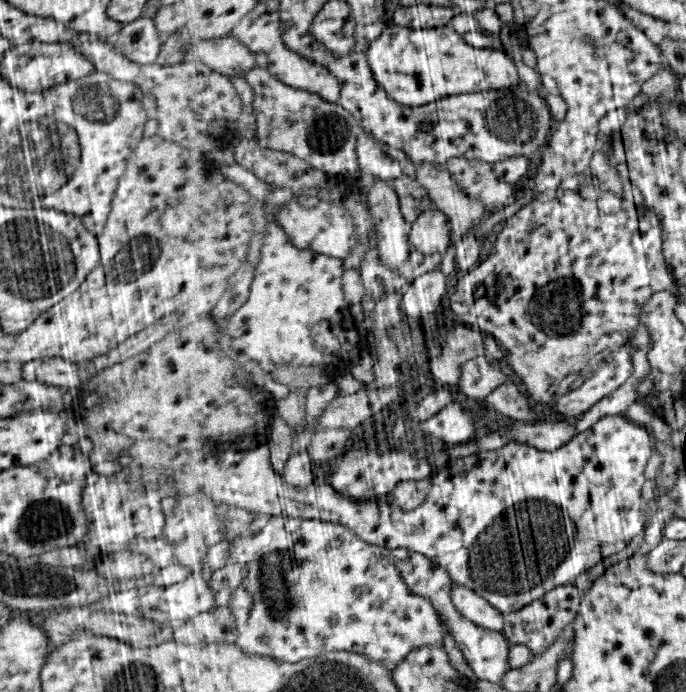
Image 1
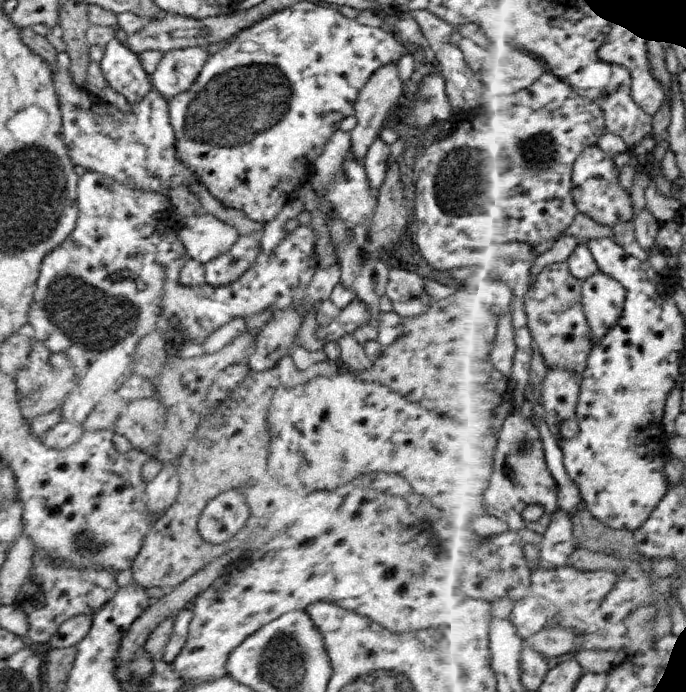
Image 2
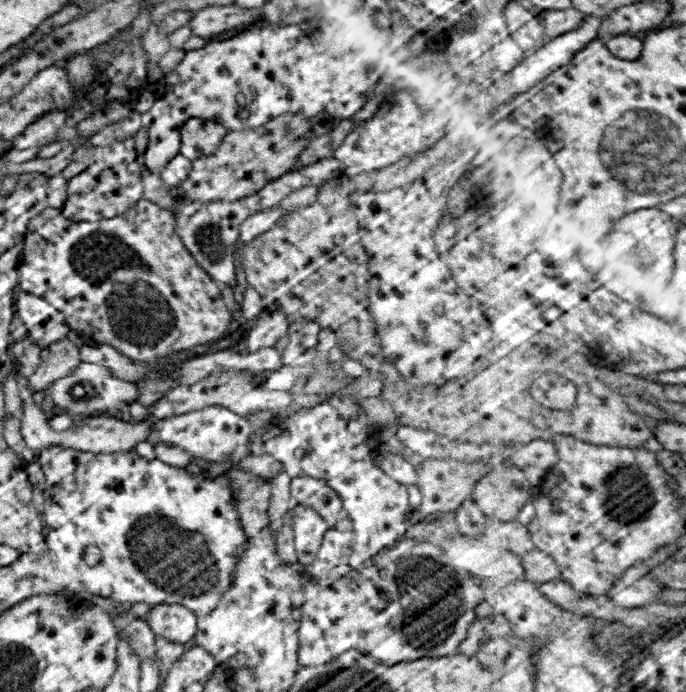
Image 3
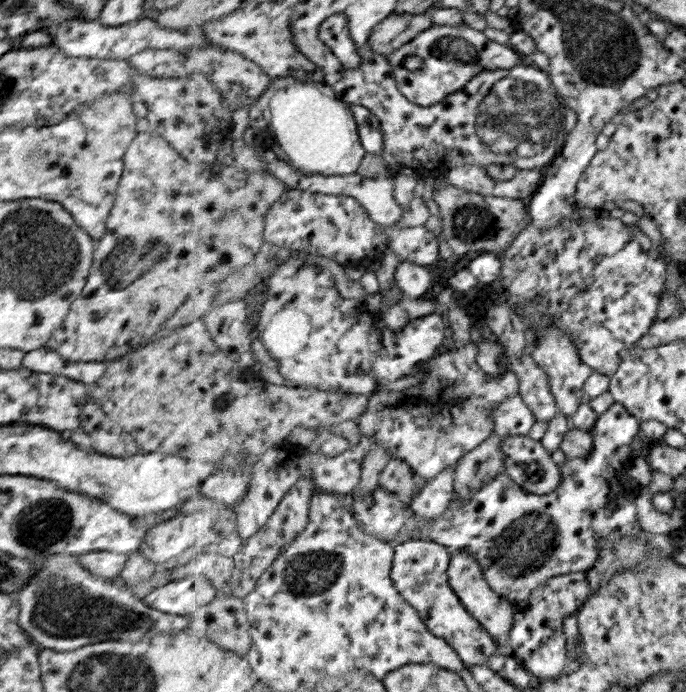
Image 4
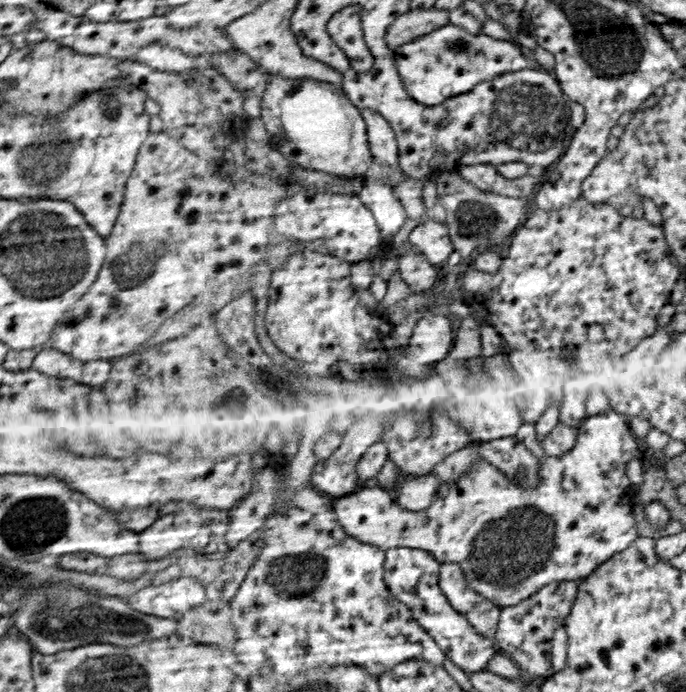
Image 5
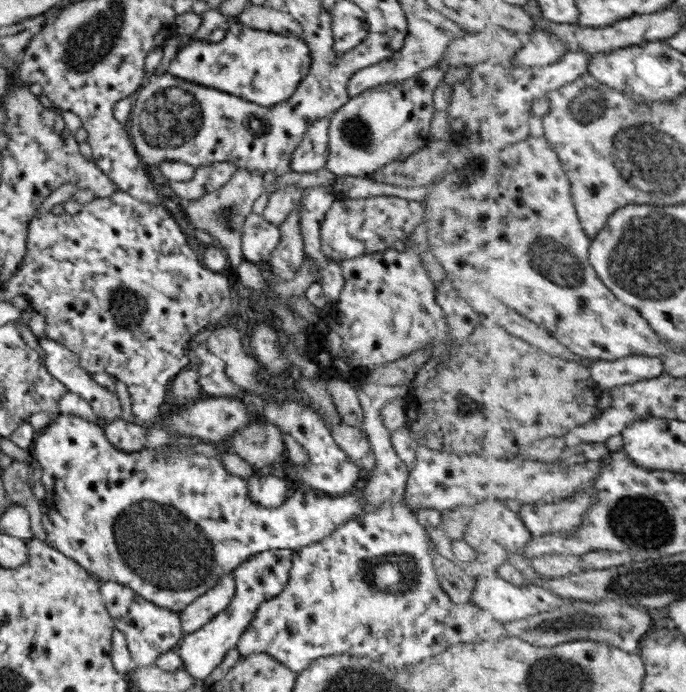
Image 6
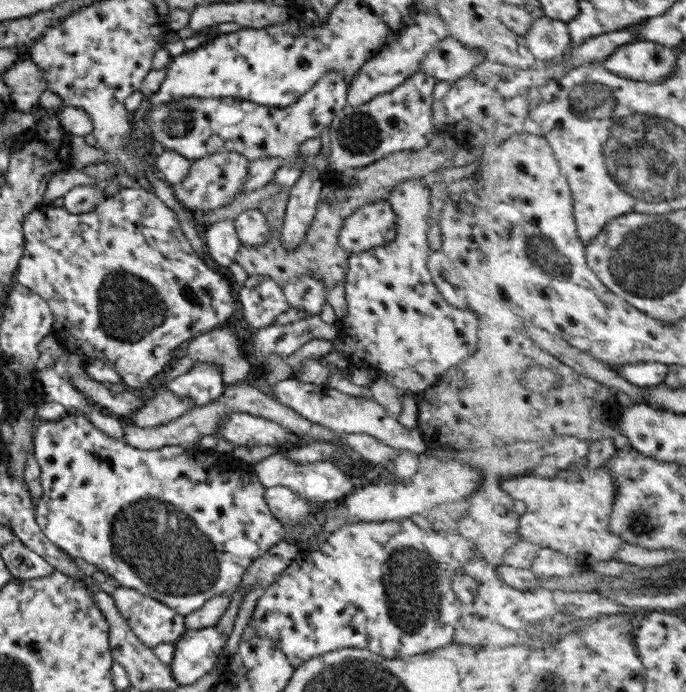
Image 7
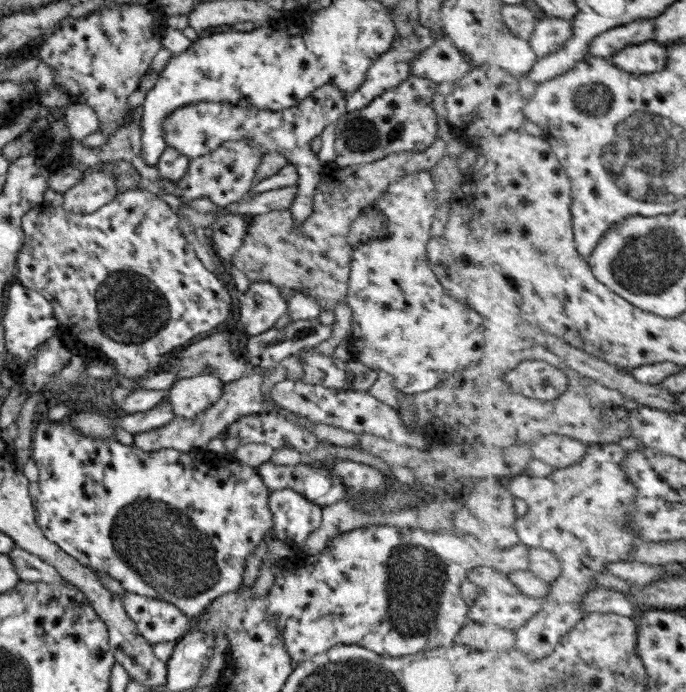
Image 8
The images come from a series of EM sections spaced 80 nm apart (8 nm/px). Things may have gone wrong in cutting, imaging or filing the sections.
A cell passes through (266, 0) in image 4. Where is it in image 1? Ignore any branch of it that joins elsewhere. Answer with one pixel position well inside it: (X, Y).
(260, 31)

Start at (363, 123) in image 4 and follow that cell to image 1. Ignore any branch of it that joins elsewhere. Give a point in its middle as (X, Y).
(372, 159)

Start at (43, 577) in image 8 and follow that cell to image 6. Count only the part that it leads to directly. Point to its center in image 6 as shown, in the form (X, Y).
(7, 551)

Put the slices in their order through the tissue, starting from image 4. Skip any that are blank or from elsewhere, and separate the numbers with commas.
4, 5, 6, 1, 7, 8, 2, 3

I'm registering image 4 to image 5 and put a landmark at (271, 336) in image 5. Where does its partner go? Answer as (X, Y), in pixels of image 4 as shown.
(261, 337)

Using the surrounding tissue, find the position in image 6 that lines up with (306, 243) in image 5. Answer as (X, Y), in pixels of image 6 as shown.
(389, 244)

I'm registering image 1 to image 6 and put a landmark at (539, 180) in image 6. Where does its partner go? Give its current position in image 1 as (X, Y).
(146, 180)

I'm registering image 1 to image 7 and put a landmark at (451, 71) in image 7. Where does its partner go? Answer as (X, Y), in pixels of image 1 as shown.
(234, 71)

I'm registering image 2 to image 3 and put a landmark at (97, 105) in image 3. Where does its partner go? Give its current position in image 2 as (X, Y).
(675, 220)

